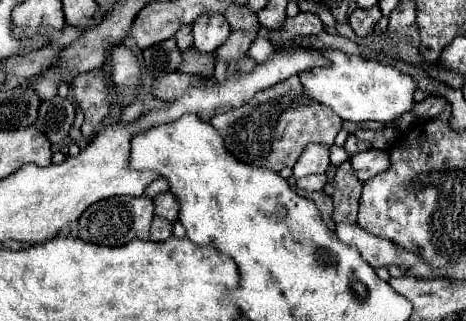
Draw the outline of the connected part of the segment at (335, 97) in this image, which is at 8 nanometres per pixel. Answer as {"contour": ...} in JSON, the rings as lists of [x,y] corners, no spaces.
{"contour":[[[320,48],[320,52],[332,62],[328,68],[314,68],[310,72],[304,72],[300,76],[304,90],[318,100],[320,104],[332,108],[342,120],[350,120],[350,122],[382,122],[382,124],[390,124],[396,118],[400,118],[406,112],[412,112],[414,108],[414,92],[416,92],[416,82],[408,76],[402,74],[398,68],[390,66],[390,64],[380,64],[378,60],[362,60],[362,56],[348,56],[340,50],[324,50]]]}

